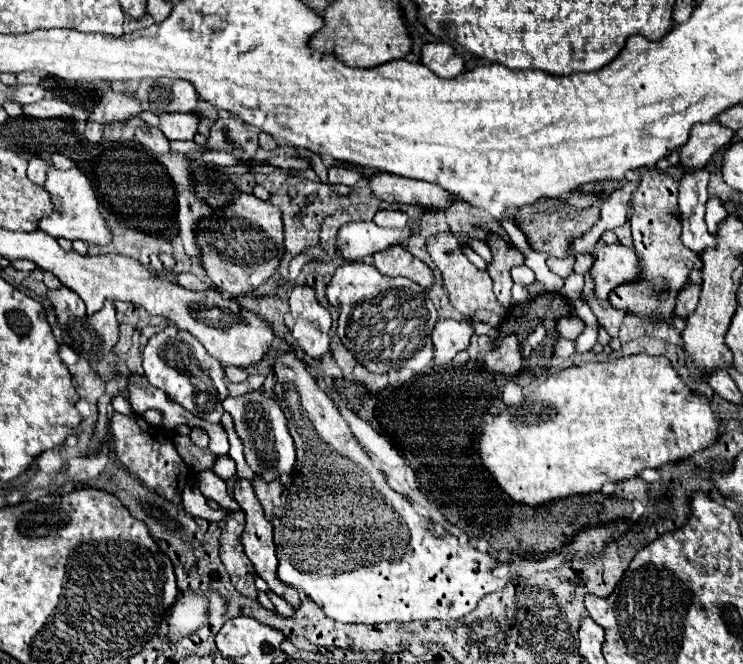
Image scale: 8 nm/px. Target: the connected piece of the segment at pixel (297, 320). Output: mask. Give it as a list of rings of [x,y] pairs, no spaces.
[[[294,286],[290,294],[290,314],[294,318],[292,336],[310,358],[330,352],[330,312],[322,308],[310,286]]]

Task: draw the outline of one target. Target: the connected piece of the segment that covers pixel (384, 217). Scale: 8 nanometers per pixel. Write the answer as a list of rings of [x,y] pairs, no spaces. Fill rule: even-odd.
[[[384,206],[376,212],[374,222],[384,228],[404,228],[410,222],[410,218],[398,206]]]

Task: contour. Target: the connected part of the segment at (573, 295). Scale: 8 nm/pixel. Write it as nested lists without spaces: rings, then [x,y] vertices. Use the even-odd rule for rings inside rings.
[[[573,273],[564,280],[560,294],[567,300],[580,299],[580,292],[584,287],[584,275]]]

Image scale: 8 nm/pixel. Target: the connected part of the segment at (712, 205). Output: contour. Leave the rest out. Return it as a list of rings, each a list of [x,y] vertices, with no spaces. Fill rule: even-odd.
[[[710,198],[706,204],[706,224],[712,234],[718,232],[718,224],[720,220],[724,220],[724,216],[726,216],[726,208],[723,203],[718,198]]]

